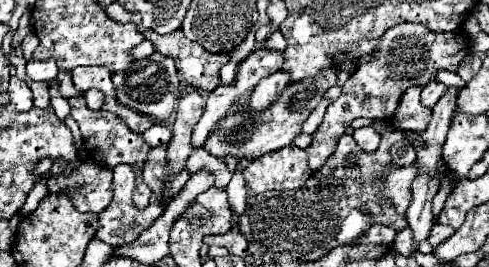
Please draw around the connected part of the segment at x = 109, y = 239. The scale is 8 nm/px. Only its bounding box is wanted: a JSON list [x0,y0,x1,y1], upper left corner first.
[95,165,165,245]

